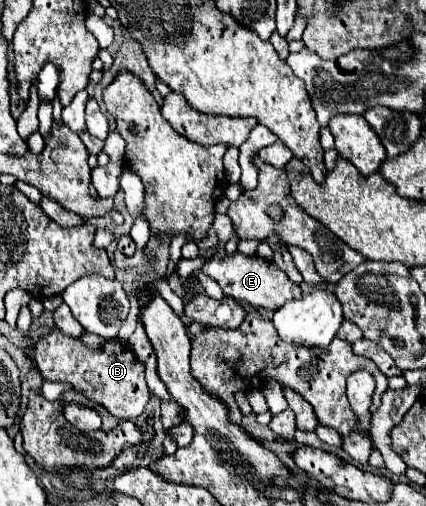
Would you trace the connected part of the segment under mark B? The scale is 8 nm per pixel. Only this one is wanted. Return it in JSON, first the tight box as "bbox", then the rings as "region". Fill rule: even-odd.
{"bbox":[34,328,150,420],"region":[[[54,328],[48,336],[42,336],[36,342],[34,360],[46,380],[72,384],[76,392],[102,404],[112,416],[122,420],[140,416],[150,398],[144,380],[144,364],[134,356],[126,342],[106,342],[102,348],[90,350],[78,338],[66,336]]]}

